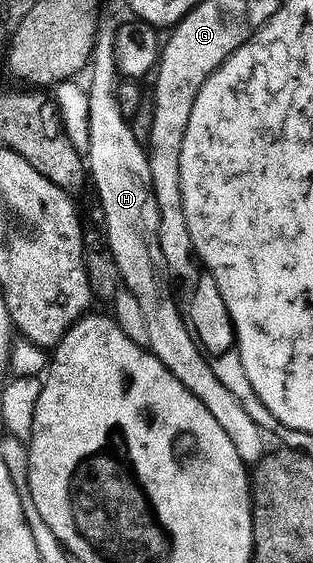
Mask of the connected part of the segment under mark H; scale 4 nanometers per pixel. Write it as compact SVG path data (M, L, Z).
M99 27L91 54L91 70L90 84L86 88L89 98L89 146L86 149L88 172L91 183L96 186L104 214L104 242L112 250L123 287L138 298L143 311L148 331L146 346L211 411L212 418L231 439L236 454L248 466L252 466L265 455L265 435L236 398L234 388L220 380L207 360L209 357L194 342L167 274L167 263L160 249L159 207L156 206L155 192L152 190L149 153L145 145L140 144L129 125L129 119L120 112L120 73L115 58L113 27Z

